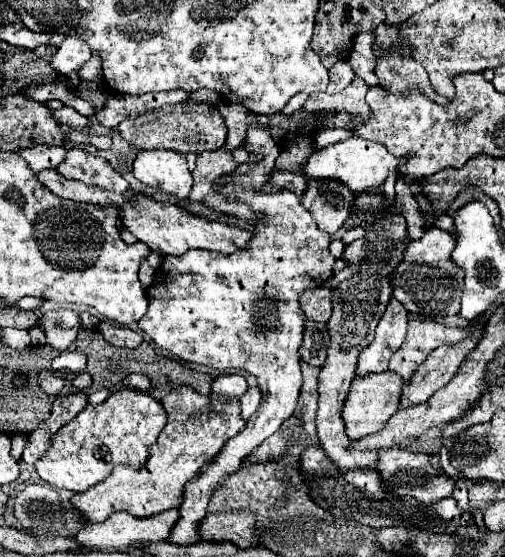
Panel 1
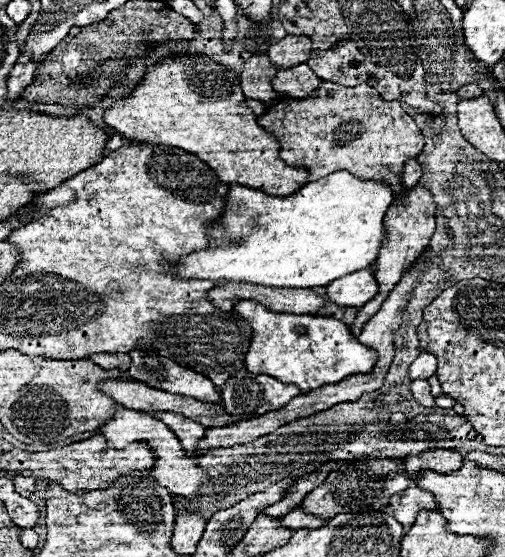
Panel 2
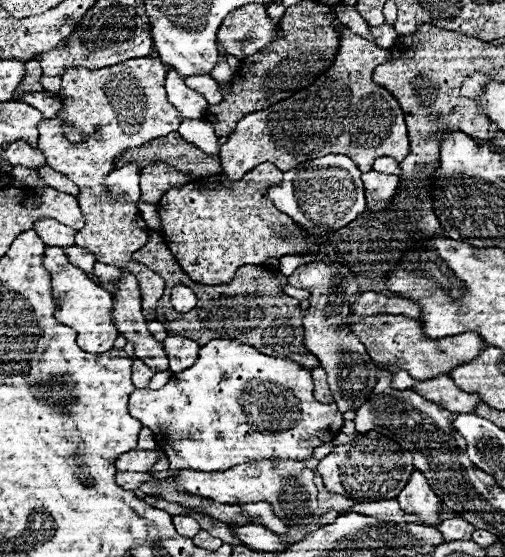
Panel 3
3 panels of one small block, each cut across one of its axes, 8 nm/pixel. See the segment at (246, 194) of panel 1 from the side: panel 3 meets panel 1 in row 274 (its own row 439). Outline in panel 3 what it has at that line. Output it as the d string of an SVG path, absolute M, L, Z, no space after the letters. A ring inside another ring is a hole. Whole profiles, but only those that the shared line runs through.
M212 340L200 348L194 366L174 374L160 390L134 390L128 410L142 426L154 432L156 444L166 452L172 470L228 470L238 462L262 462L266 458L308 460L316 446L330 442L342 428L344 418L336 404L320 404L312 396L310 370L294 360L260 354L256 348L236 340Z

